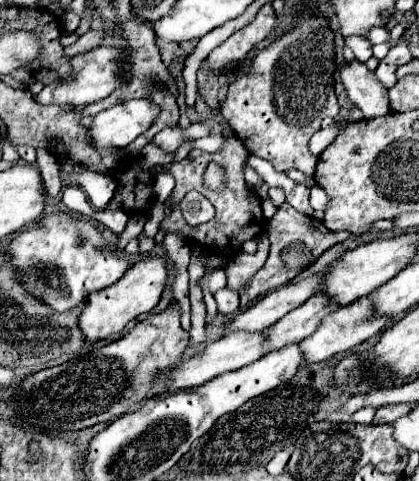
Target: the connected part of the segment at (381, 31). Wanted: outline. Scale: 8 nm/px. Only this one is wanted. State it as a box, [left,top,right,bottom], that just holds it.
[365,27,389,45]

